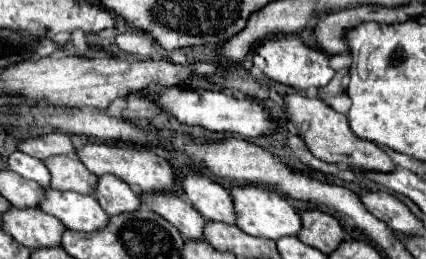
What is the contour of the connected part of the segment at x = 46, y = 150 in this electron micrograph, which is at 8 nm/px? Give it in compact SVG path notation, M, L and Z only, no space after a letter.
M49 132L37 138L27 138L17 144L17 148L29 156L35 156L39 160L45 160L53 154L73 154L75 146L71 142L71 136L63 132Z

